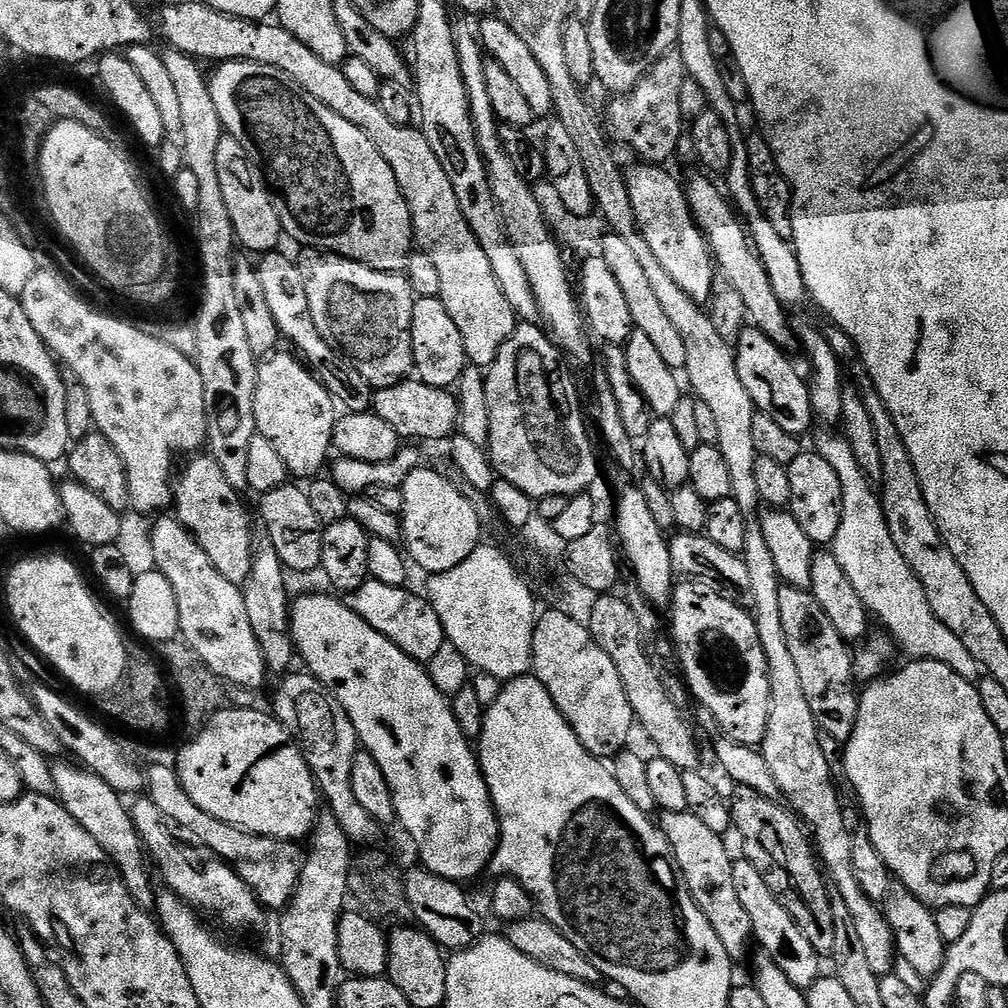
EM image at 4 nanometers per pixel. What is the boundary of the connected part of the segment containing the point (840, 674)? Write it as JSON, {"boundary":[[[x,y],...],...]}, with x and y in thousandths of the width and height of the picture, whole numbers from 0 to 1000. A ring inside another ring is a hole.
{"boundary":[[[775,582],[772,589],[772,606],[776,609],[776,626],[780,628],[780,641],[784,641],[784,649],[788,653],[788,661],[792,665],[792,674],[796,676],[796,686],[800,688],[800,697],[804,699],[804,708],[808,708],[811,723],[818,731],[821,729],[825,734],[840,736],[847,728],[853,699],[851,676],[845,670],[847,651],[844,646],[841,648],[842,640],[831,629],[831,625],[827,625],[823,613],[819,613],[819,609],[815,609],[815,601],[812,601],[805,586],[796,583]]]}

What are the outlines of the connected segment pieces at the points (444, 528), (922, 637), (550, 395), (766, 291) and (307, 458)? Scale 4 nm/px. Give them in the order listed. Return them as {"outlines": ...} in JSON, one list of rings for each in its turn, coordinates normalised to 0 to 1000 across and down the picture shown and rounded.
{"outlines":[[[[429,462],[410,466],[399,481],[400,488],[399,540],[404,555],[422,569],[449,565],[462,557],[478,536],[478,521],[474,510],[470,510],[470,502],[466,502],[466,498],[462,498],[462,494],[458,494],[458,490],[454,490],[454,486]]],[[[813,427],[810,433],[810,440],[808,440],[808,447],[815,454],[819,454],[819,458],[823,458],[827,470],[831,470],[831,474],[835,478],[835,522],[831,522],[831,530],[823,541],[823,547],[831,554],[835,565],[839,565],[839,573],[843,573],[847,585],[851,585],[862,608],[868,614],[870,611],[877,618],[876,626],[884,632],[892,646],[894,643],[905,655],[935,657],[938,661],[942,661],[942,665],[946,665],[946,669],[954,669],[954,673],[965,677],[971,676],[974,671],[972,658],[968,656],[966,649],[962,649],[962,645],[958,645],[958,641],[954,641],[954,637],[950,637],[950,629],[946,629],[946,625],[938,625],[938,621],[935,621],[935,617],[931,617],[927,605],[923,605],[923,597],[919,593],[919,585],[915,585],[915,577],[911,577],[911,573],[907,569],[907,565],[903,565],[899,554],[895,554],[895,550],[891,550],[891,542],[887,542],[887,534],[883,534],[883,526],[877,513],[877,503],[873,501],[870,485],[867,483],[866,477],[862,476],[855,466],[855,462],[851,462],[851,454],[847,454],[847,446],[843,446],[843,438],[838,437],[836,432],[829,430],[828,433],[825,429],[828,428]]],[[[516,319],[508,334],[498,343],[494,355],[482,366],[481,387],[486,415],[484,453],[495,475],[506,478],[506,482],[514,482],[518,490],[532,498],[536,498],[539,492],[566,494],[582,489],[584,480],[590,478],[595,468],[587,437],[583,434],[579,409],[567,398],[571,381],[559,356],[561,354],[555,344],[550,343],[539,324],[528,319]]],[[[693,174],[687,175],[684,179],[681,179],[683,203],[687,209],[687,215],[690,217],[690,223],[694,226],[694,231],[700,236],[702,247],[706,250],[706,257],[710,266],[713,268],[716,276],[723,280],[728,288],[732,288],[742,309],[741,316],[744,318],[745,324],[751,325],[756,331],[760,331],[760,335],[764,335],[764,339],[768,339],[768,343],[779,347],[785,347],[786,344],[789,346],[792,338],[790,329],[786,325],[783,311],[778,311],[781,310],[780,304],[774,299],[772,292],[768,292],[768,284],[764,284],[764,272],[760,272],[760,264],[756,264],[756,256],[751,252],[749,246],[746,245],[746,239],[737,217],[732,213],[725,197],[716,189],[715,184],[713,187],[709,183],[711,180],[705,174]]],[[[278,352],[265,354],[254,367],[254,428],[260,435],[264,435],[264,438],[272,441],[272,447],[280,454],[280,458],[284,458],[287,473],[305,478],[316,473],[320,469],[317,467],[320,464],[322,467],[326,459],[325,447],[328,449],[331,444],[330,433],[335,416],[335,402],[321,386],[321,380],[293,352]]]]}

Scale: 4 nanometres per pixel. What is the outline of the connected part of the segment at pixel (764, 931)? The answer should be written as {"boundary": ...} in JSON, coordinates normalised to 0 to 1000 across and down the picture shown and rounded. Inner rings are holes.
{"boundary":[[[731,852],[726,862],[728,879],[732,883],[732,895],[736,895],[736,903],[744,907],[749,936],[754,936],[753,939],[762,944],[764,950],[768,950],[768,954],[772,954],[772,962],[776,962],[776,966],[780,966],[780,970],[784,970],[788,978],[799,982],[805,980],[815,967],[814,948],[808,942],[808,938],[804,938],[800,927],[792,923],[788,911],[784,911],[776,895],[766,886],[764,879],[760,879],[756,867],[752,867],[752,863],[748,863],[748,859],[742,853]]]}

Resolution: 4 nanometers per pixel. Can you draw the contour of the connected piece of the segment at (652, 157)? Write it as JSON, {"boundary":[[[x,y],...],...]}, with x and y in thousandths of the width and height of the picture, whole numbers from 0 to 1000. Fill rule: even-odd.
{"boundary":[[[671,49],[662,52],[622,93],[610,96],[603,107],[601,125],[610,142],[623,145],[638,162],[654,164],[671,152],[672,141],[679,132],[679,118],[674,104],[682,71],[677,54]]]}

